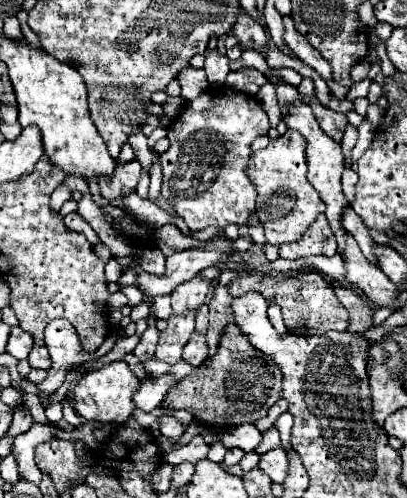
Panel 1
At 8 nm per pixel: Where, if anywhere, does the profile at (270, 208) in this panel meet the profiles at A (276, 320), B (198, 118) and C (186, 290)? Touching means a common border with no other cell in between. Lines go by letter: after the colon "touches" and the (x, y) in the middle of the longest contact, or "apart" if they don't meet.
A: apart
B: touches (250, 181)
C: apart

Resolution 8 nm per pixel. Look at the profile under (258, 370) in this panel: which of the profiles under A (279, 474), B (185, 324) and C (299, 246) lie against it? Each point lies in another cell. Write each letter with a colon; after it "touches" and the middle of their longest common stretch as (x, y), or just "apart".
A: apart
B: apart
C: apart

